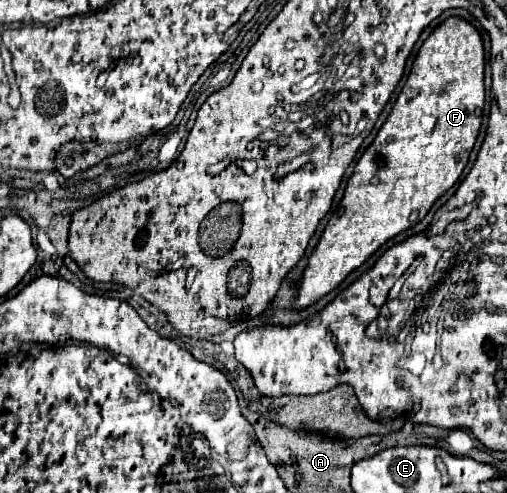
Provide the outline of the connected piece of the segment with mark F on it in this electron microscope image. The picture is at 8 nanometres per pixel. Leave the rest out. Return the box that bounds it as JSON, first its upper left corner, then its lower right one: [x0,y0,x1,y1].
[292,17,484,311]

